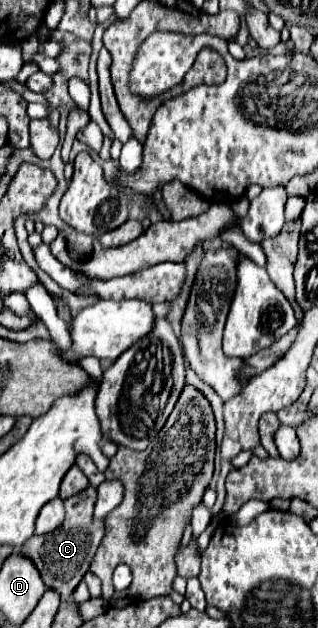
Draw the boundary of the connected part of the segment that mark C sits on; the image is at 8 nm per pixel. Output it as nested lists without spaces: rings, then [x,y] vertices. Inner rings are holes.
[[[88,487],[86,491],[82,491],[82,495],[70,495],[70,499],[62,499],[62,501],[66,507],[64,523],[48,535],[30,537],[22,545],[20,551],[36,563],[46,587],[56,589],[60,593],[62,601],[66,601],[72,595],[72,591],[76,589],[76,585],[82,581],[84,573],[88,571],[90,561],[96,553],[96,547],[100,545],[100,541],[104,537],[104,525],[102,525],[102,521],[94,521],[94,517],[92,517],[92,509],[94,509],[94,501],[96,501],[94,487]]]

